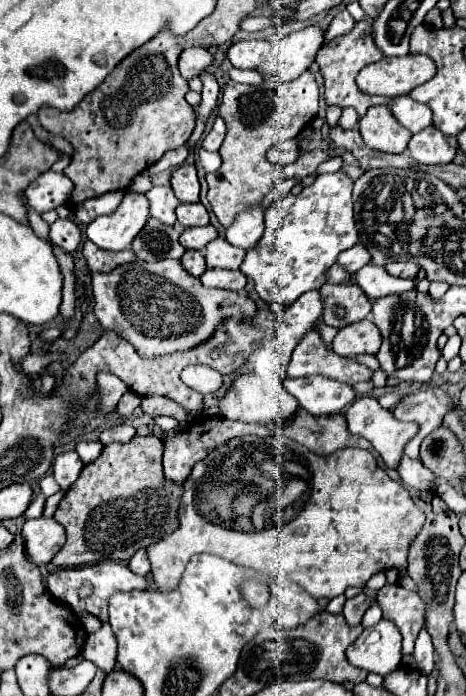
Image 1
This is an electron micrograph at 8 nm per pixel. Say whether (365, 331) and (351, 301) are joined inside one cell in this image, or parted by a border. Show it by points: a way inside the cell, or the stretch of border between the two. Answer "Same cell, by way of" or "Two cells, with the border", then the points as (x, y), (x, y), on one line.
Two cells, with the border (339, 329), (344, 328), (344, 326), (348, 326), (348, 324), (353, 324), (359, 322), (360, 320), (370, 318)

